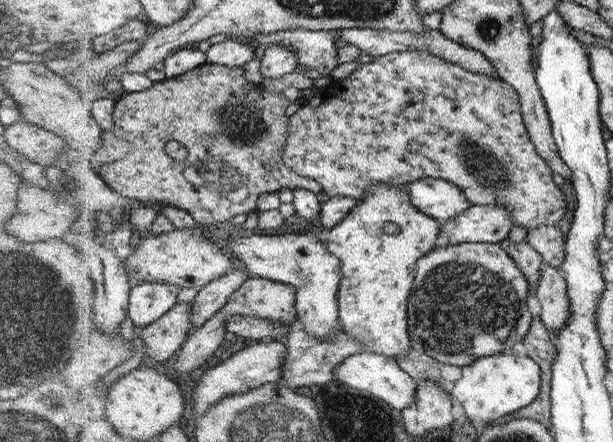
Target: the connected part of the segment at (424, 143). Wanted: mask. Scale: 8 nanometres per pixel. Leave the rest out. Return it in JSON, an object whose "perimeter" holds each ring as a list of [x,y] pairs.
{"perimeter":[[[409,49],[408,51],[389,52],[380,57],[375,57],[371,62],[364,63],[353,71],[348,79],[351,84],[332,84],[325,88],[317,89],[310,97],[304,98],[303,107],[291,116],[291,126],[287,148],[282,154],[282,159],[298,173],[309,179],[321,181],[328,197],[343,196],[357,200],[366,198],[368,188],[379,183],[405,186],[419,178],[436,178],[453,181],[462,188],[466,197],[473,205],[505,207],[510,210],[511,224],[521,226],[531,232],[533,228],[541,226],[553,226],[553,222],[559,222],[565,214],[565,200],[559,192],[557,184],[551,178],[551,168],[546,160],[537,152],[536,145],[532,143],[531,134],[527,132],[527,123],[523,119],[523,109],[520,106],[519,94],[507,81],[494,79],[489,75],[476,73],[466,69],[457,62],[438,57],[427,51]]]}

